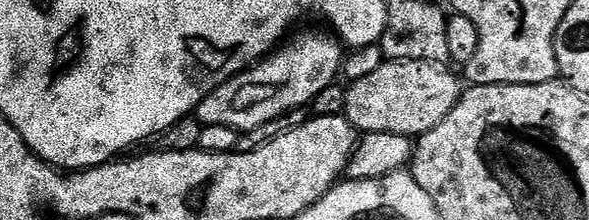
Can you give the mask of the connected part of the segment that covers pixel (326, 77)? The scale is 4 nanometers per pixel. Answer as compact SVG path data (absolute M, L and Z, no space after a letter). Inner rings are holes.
M308 30L305 34L293 33L279 48L260 59L254 66L248 67L240 74L235 74L221 86L216 86L200 101L194 111L195 118L201 127L222 124L238 131L253 130L262 124L270 124L270 120L278 120L292 110L303 110L311 107L314 96L322 92L322 88L333 85L342 70L342 46L331 33L319 34L316 30Z

